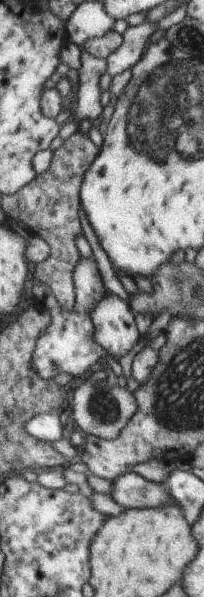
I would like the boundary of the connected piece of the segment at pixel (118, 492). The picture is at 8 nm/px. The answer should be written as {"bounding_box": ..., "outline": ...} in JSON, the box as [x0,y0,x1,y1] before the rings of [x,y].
{"bounding_box":[110,472,178,510],"outline":[[[133,472],[115,478],[110,494],[111,498],[125,509],[145,510],[161,508],[165,504],[178,505],[177,500],[161,483],[147,481]]]}

